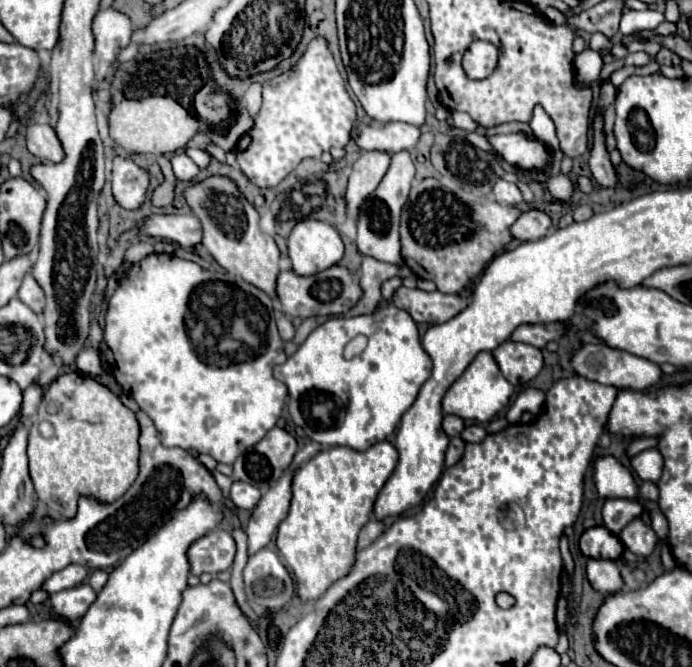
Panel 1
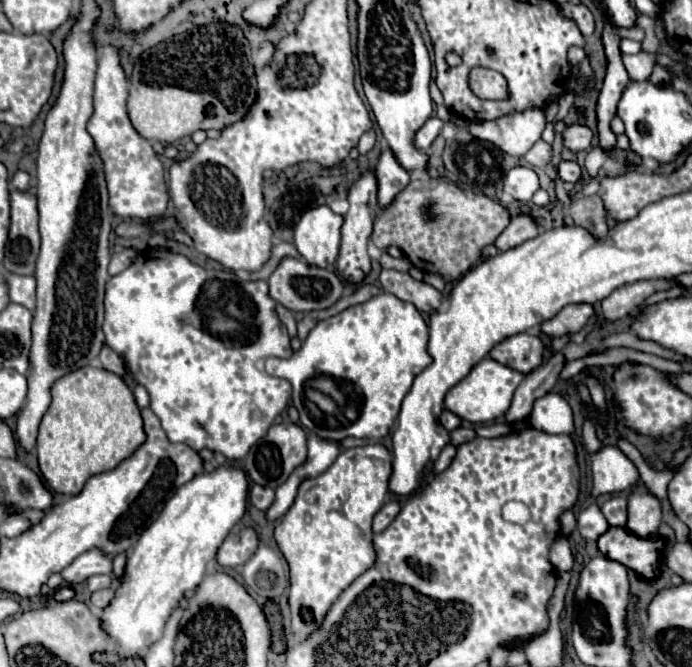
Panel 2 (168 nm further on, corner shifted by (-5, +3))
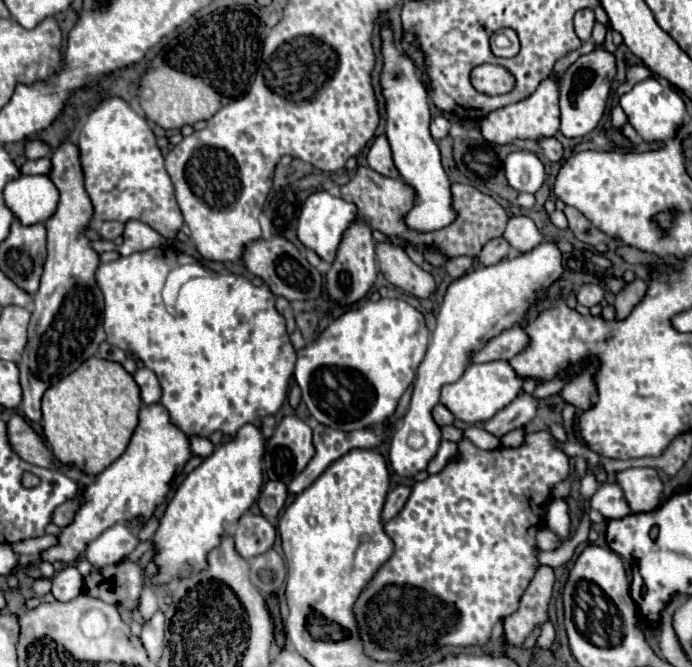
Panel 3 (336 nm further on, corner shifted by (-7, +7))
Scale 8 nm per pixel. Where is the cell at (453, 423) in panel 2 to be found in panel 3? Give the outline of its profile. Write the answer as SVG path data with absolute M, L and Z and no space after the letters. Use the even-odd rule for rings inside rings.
M437 404L437 406L433 408L433 420L437 422L437 426L453 424L453 414L451 414L443 404Z

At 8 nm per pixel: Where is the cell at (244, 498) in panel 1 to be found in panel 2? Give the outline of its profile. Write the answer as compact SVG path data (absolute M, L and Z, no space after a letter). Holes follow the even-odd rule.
M253 484L253 486L249 488L249 502L251 502L255 508L259 508L259 510L267 510L267 508L271 506L273 498L275 498L273 488L259 486L259 484Z

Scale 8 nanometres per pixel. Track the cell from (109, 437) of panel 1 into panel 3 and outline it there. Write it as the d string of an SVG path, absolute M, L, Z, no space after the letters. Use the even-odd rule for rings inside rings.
M93 356L45 392L41 426L57 460L97 476L125 452L139 408L141 398L133 376L119 362Z

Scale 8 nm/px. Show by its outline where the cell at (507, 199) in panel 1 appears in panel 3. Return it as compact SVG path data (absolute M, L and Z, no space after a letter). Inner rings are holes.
M511 152L505 158L505 176L511 188L517 192L535 194L545 180L545 168L537 154L531 152Z

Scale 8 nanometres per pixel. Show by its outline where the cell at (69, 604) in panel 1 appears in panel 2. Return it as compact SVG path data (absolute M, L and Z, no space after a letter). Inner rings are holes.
M107 588L107 590L99 590L99 592L91 594L91 602L93 602L97 608L105 608L105 606L109 604L111 596L113 596L113 590L111 590L111 588Z

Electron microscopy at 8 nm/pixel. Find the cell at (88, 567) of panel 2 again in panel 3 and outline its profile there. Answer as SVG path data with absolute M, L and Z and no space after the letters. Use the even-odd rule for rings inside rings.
M115 524L105 532L101 532L101 536L89 542L85 550L85 558L99 568L117 564L123 558L127 558L137 548L137 544L139 544L139 538L129 526Z

